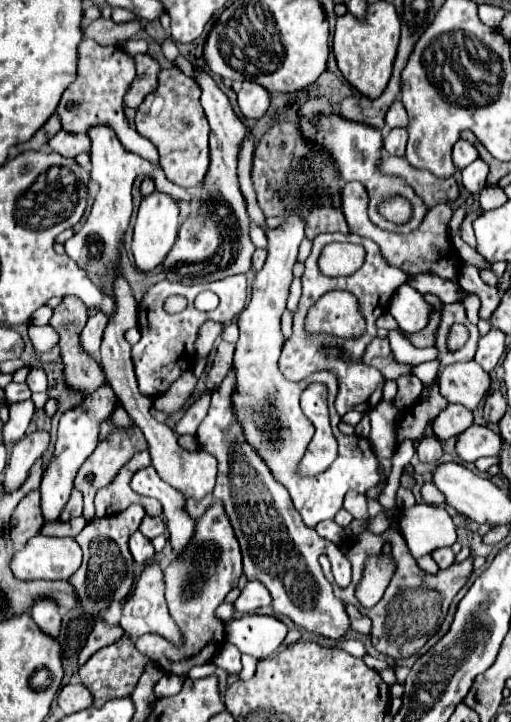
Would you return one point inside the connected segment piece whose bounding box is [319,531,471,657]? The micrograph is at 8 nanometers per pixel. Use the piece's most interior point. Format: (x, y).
(404, 619)

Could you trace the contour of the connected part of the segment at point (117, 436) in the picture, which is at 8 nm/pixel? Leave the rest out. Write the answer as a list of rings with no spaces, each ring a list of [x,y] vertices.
[[[133,427],[131,431],[119,431],[119,429],[113,429],[105,441],[101,441],[97,445],[97,449],[91,453],[91,457],[81,465],[77,477],[75,477],[75,489],[79,489],[85,497],[85,507],[83,507],[83,517],[85,519],[93,519],[95,517],[95,507],[93,507],[93,497],[97,493],[97,489],[101,487],[107,487],[115,475],[119,473],[119,469],[137,453],[137,451],[143,451],[147,447],[145,443],[145,437],[143,433],[139,431],[139,427]]]

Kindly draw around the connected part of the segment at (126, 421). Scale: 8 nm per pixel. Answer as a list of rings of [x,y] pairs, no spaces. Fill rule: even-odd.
[[[119,403],[115,405],[115,411],[109,415],[109,421],[111,421],[115,427],[121,427],[121,429],[133,427],[133,421],[129,419],[129,415],[125,413],[125,409],[123,409]]]

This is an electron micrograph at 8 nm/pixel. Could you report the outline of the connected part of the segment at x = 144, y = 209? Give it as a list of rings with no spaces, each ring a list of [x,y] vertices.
[[[157,189],[151,195],[145,195],[141,199],[137,221],[135,221],[135,231],[133,231],[135,265],[141,271],[151,271],[157,265],[161,265],[161,261],[165,259],[165,255],[169,253],[169,249],[175,243],[177,231],[179,231],[179,205],[177,205],[177,201],[169,193],[163,193]]]

